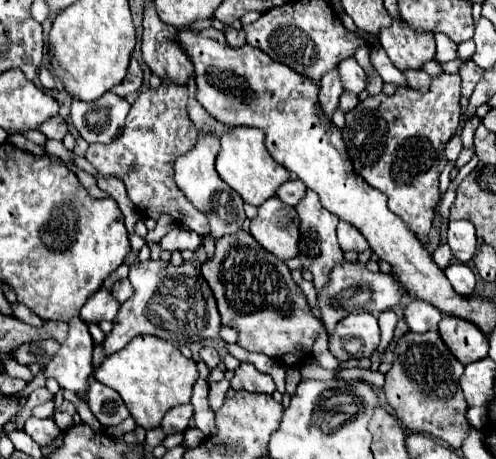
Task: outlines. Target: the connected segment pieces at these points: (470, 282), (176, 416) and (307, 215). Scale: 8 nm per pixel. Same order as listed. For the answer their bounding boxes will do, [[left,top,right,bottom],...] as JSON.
[[444,262,476,296],[160,404,192,436],[296,190,344,286]]

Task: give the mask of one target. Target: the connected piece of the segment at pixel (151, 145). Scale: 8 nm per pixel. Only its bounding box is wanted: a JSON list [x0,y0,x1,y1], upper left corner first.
[86,80,210,236]

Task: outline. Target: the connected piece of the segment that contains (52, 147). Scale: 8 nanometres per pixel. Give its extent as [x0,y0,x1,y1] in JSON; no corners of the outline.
[44,140,72,162]

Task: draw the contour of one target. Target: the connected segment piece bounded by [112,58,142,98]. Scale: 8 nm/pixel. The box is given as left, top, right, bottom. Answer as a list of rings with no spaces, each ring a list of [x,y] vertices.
[[[132,58],[130,60],[130,66],[128,66],[126,78],[118,86],[114,86],[112,92],[118,94],[118,96],[122,96],[122,98],[126,98],[126,96],[132,96],[134,92],[138,92],[140,84],[142,84],[142,70],[140,70],[136,58]]]

